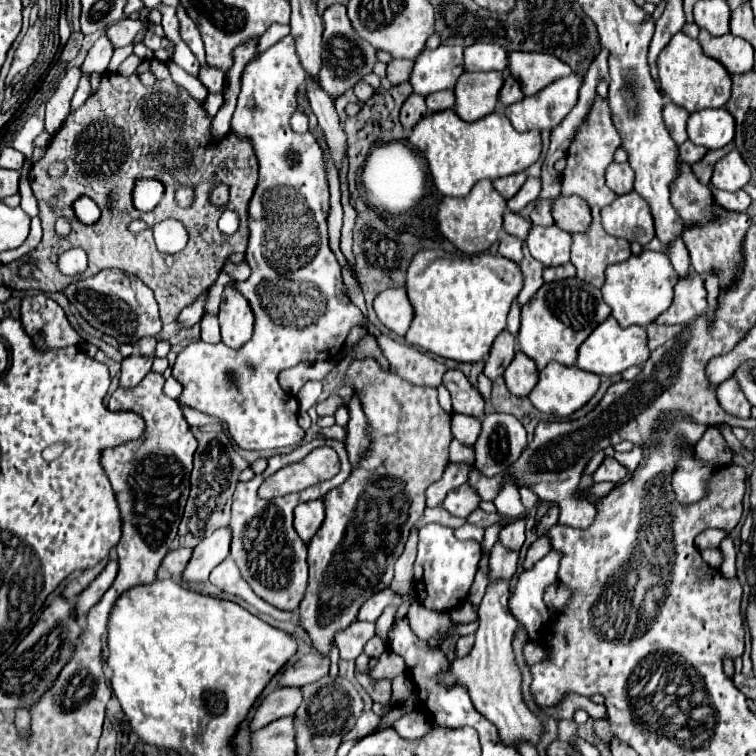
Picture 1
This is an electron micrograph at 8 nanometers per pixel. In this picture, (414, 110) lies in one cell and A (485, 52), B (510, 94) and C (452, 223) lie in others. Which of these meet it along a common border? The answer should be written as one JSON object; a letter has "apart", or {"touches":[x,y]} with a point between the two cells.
{"A":"apart","B":"apart","C":"apart"}

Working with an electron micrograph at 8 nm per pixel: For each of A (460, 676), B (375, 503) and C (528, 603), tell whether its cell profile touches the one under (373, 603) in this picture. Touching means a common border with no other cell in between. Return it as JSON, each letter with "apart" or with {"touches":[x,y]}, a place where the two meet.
{"A":"apart","B":{"touches":[367,599]},"C":"apart"}

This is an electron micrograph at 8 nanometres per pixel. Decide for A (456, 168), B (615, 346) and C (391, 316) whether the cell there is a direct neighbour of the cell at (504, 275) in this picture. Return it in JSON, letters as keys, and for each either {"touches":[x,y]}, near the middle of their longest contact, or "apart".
{"A":"apart","B":"apart","C":{"touches":[413,310]}}

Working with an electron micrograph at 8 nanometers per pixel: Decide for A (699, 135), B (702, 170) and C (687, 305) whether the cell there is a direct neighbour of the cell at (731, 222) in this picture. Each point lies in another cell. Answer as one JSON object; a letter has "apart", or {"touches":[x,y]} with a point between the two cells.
{"A":"apart","B":"apart","C":{"touches":[697,272]}}

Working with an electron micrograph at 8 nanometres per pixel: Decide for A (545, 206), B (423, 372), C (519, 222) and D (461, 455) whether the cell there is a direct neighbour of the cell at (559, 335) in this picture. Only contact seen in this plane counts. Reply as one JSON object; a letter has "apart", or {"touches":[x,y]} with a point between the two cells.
{"A":"apart","B":"apart","C":"apart","D":"apart"}

